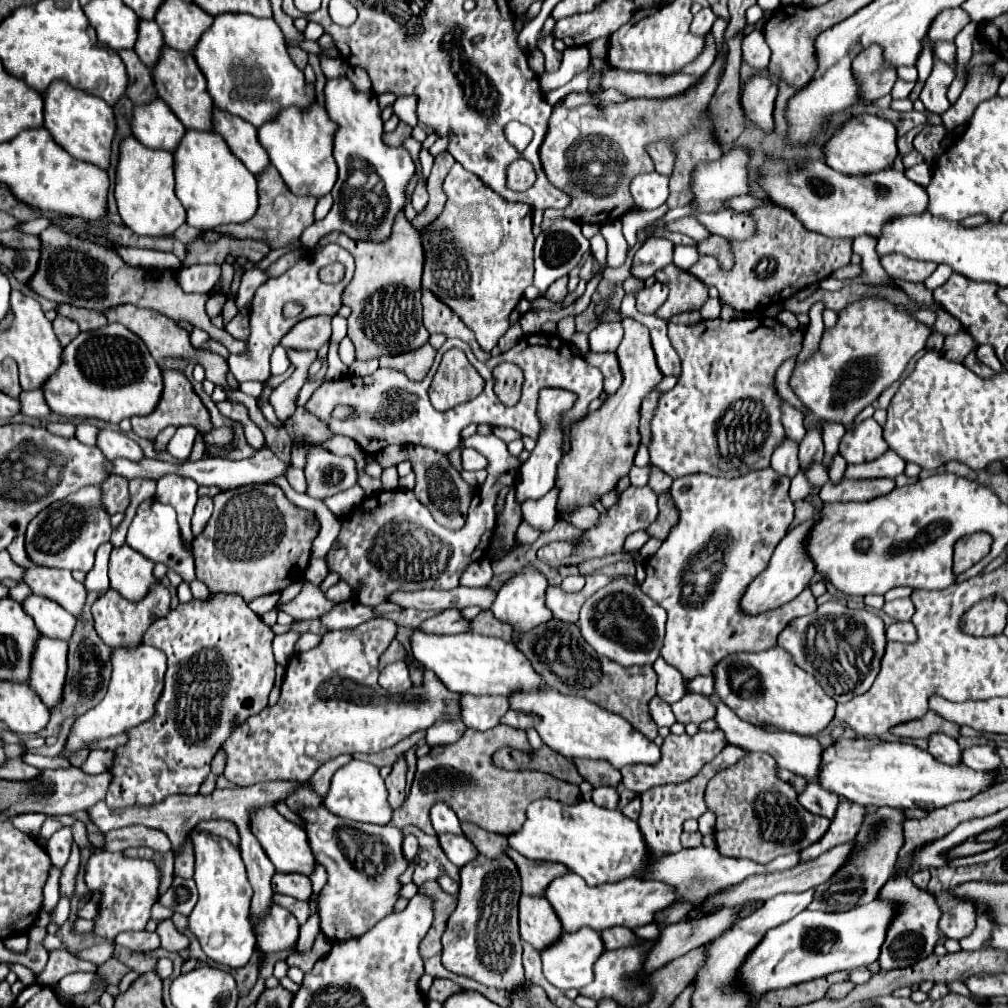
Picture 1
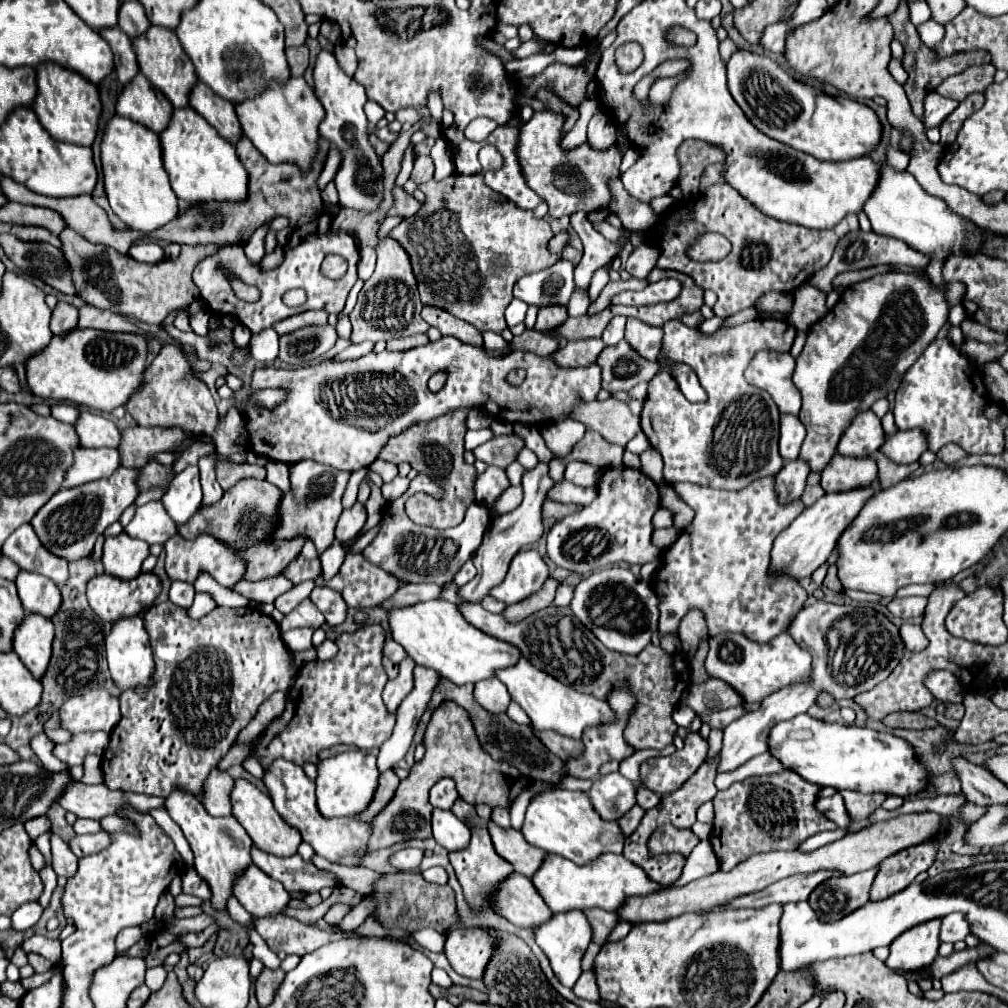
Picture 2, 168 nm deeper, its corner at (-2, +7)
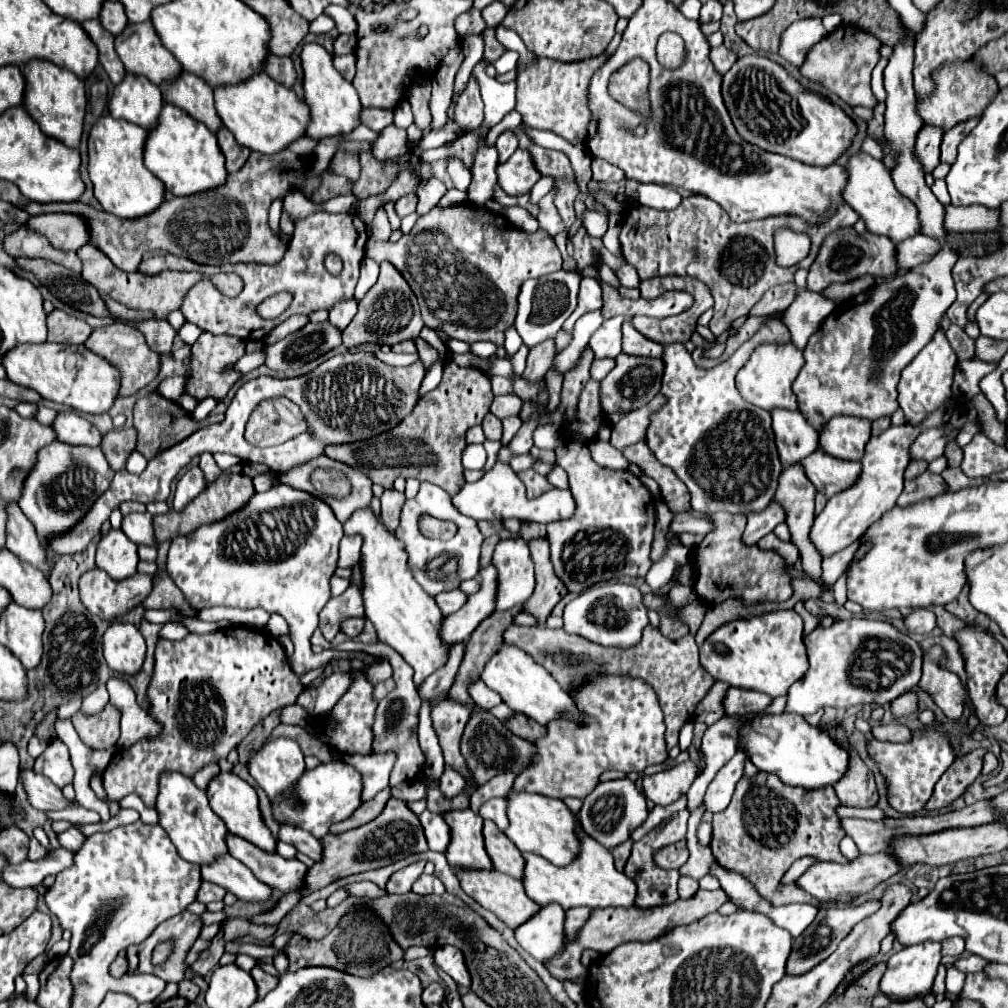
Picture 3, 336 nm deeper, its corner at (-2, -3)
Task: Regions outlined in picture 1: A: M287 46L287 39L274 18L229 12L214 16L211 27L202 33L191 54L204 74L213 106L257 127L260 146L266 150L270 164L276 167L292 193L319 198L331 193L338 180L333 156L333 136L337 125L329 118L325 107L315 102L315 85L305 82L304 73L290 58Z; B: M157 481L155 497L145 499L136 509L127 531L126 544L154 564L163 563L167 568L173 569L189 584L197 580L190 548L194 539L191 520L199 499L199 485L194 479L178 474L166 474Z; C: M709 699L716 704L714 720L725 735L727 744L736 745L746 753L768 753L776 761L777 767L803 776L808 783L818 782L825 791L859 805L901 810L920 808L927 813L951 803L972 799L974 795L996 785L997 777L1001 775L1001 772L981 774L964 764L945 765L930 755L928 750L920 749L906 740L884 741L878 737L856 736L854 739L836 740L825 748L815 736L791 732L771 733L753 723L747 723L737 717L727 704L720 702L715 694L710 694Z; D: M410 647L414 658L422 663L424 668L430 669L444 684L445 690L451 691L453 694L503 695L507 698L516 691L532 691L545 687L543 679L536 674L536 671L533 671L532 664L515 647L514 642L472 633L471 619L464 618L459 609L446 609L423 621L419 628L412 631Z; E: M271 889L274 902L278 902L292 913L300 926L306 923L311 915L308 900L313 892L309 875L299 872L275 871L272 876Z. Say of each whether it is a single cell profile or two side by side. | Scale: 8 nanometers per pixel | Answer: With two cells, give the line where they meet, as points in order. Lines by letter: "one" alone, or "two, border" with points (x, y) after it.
A: two, border (314, 102), (309, 102), (303, 107), (286, 106), (257, 128)
B: two, border (154, 498), (169, 504), (174, 509), (181, 541), (189, 549)
C: two, border (824, 747), (820, 752), (816, 775), (817, 781)
D: two, border (419, 628), (439, 634), (470, 632)
E: two, border (273, 894), (288, 895), (307, 901)

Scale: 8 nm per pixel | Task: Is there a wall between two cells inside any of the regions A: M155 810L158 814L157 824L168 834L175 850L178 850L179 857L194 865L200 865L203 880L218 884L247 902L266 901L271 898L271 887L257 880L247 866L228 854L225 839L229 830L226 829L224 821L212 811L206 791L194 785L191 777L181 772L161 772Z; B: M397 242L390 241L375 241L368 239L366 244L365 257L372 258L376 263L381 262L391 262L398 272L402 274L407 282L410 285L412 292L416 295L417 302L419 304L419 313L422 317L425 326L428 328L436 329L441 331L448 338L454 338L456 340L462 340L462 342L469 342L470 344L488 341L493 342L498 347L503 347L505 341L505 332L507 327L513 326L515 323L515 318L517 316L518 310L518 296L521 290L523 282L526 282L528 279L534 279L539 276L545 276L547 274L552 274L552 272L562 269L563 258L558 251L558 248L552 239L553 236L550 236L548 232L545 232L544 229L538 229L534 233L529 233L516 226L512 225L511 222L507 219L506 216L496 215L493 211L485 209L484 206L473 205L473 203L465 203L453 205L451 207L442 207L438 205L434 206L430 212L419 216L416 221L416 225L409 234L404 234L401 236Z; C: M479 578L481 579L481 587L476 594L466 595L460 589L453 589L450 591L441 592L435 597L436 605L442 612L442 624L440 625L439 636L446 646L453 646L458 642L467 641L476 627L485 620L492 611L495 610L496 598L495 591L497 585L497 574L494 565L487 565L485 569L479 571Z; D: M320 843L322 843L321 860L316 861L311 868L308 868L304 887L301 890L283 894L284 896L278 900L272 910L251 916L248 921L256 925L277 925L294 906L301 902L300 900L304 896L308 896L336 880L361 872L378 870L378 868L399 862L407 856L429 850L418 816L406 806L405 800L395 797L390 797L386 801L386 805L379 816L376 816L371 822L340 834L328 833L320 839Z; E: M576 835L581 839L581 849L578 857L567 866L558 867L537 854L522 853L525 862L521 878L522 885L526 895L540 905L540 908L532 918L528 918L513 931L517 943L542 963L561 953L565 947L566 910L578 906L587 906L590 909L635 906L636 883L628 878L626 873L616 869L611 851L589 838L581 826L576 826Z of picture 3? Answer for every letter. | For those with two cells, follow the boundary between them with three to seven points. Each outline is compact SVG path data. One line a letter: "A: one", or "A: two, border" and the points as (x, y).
A: two, border (227, 853), (223, 853), (216, 859), (200, 865)
B: one
C: two, border (469, 595), (465, 603), (458, 609), (443, 615)
D: one
E: two, border (540, 907), (549, 902), (556, 902), (564, 911)

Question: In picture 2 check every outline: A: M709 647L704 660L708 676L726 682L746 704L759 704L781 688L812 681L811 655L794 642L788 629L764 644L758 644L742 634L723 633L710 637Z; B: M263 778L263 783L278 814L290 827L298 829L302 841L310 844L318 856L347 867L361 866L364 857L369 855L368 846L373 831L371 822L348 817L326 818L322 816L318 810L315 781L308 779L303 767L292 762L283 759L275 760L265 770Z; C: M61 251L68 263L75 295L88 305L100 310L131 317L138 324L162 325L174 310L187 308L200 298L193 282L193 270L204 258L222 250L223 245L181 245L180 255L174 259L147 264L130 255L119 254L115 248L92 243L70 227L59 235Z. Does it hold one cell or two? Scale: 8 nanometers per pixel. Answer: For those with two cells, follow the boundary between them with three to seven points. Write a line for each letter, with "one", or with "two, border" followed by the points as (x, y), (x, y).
A: one
B: one
C: one

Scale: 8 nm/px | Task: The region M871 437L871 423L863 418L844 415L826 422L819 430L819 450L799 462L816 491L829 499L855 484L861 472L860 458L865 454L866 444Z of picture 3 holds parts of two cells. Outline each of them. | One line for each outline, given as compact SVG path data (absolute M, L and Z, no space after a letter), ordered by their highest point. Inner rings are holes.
M835 416L819 430L819 449L833 458L860 461L871 438L871 423L855 416Z
M820 449L809 454L799 464L816 491L827 499L855 484L861 472L859 461L839 460Z

